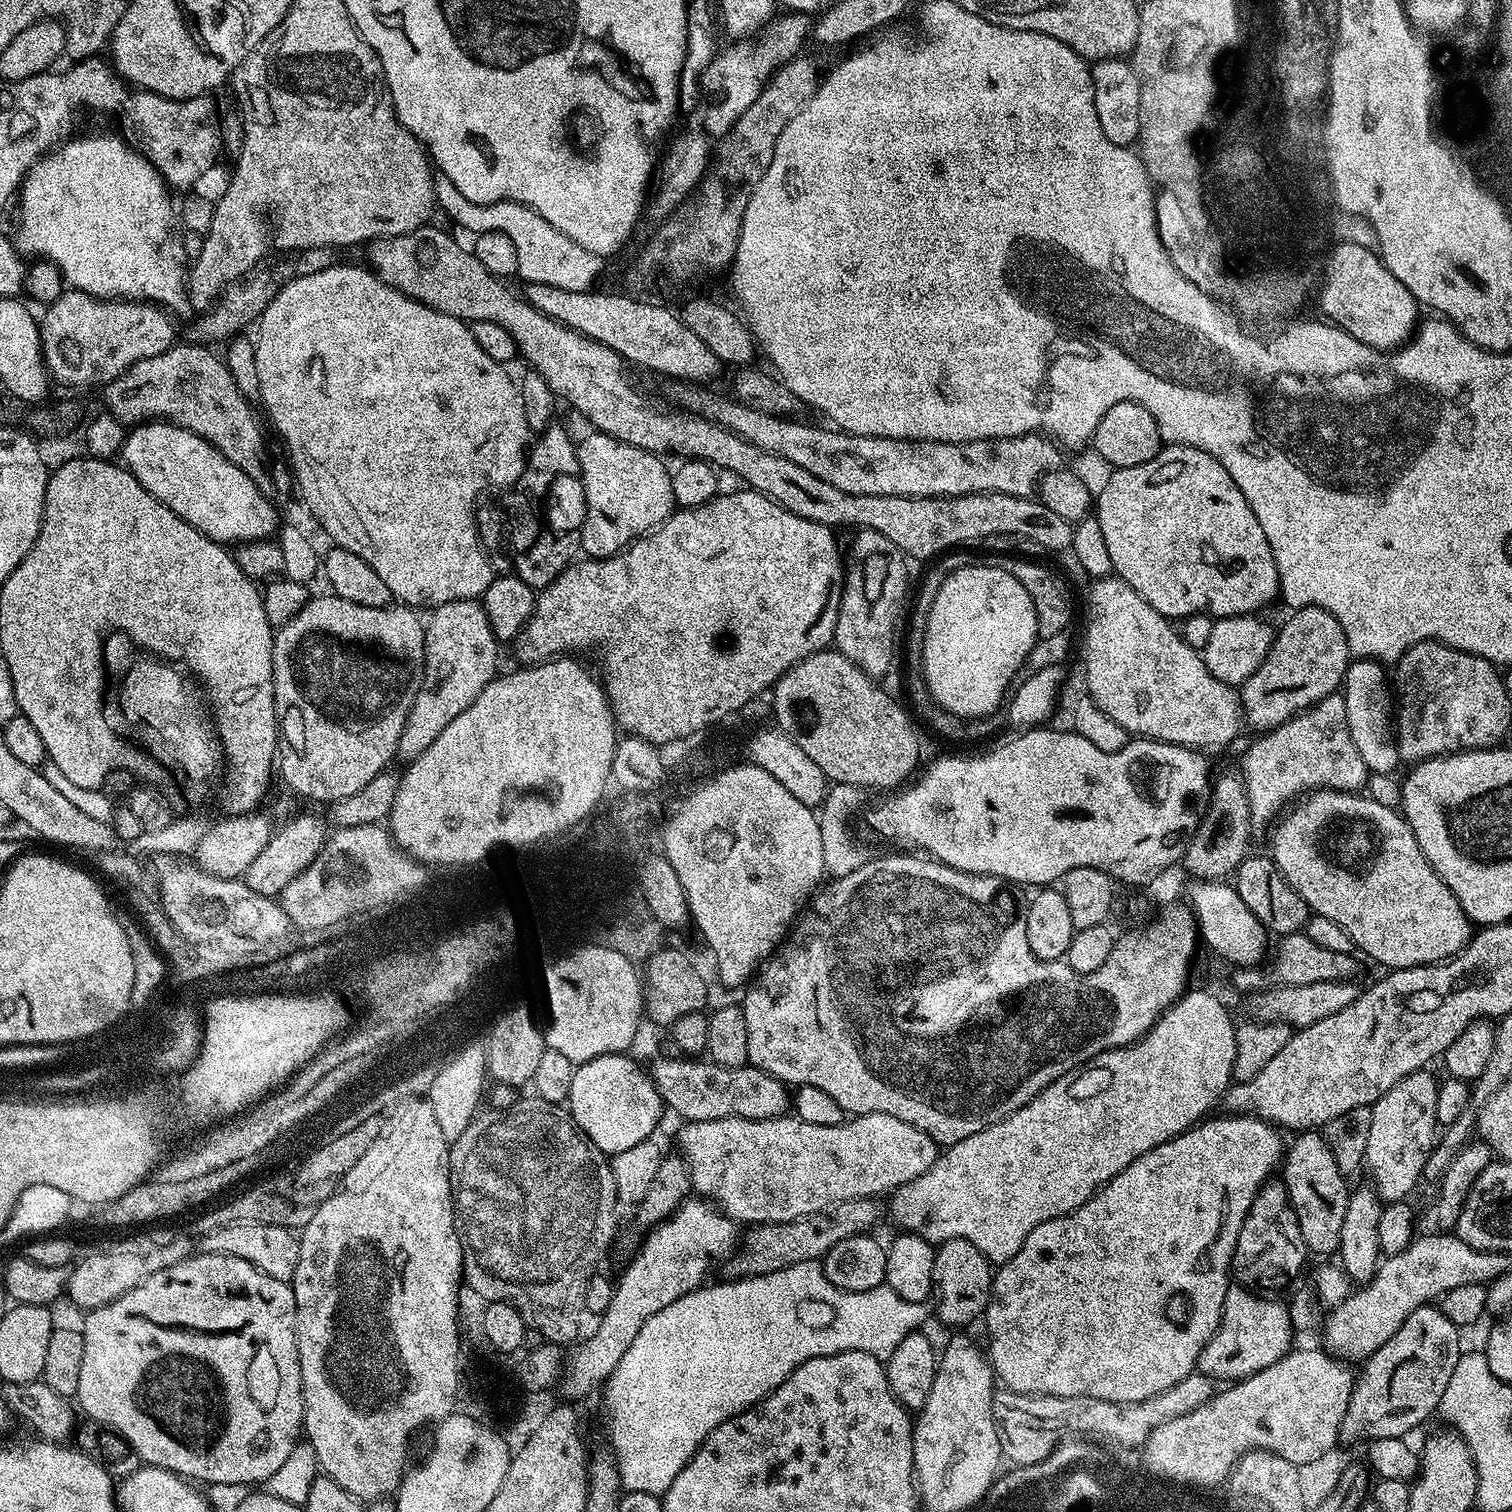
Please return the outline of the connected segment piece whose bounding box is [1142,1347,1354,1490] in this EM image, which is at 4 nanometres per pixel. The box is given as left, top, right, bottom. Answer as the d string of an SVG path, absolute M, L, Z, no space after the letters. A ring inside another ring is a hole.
M1304 1348L1293 1350L1287 1356L1283 1356L1278 1362L1274 1362L1274 1366L1270 1366L1266 1370L1262 1370L1253 1376L1247 1376L1245 1380L1235 1381L1225 1392L1217 1391L1202 1406L1198 1406L1194 1410L1190 1410L1190 1414L1182 1414L1182 1418L1174 1418L1170 1422L1164 1422L1162 1426L1158 1426L1150 1434L1148 1443L1144 1445L1142 1454L1148 1457L1148 1461L1156 1468L1156 1472L1165 1472L1169 1481L1174 1483L1189 1483L1197 1486L1197 1488L1205 1488L1216 1490L1216 1487L1223 1485L1232 1475L1232 1469L1245 1454L1256 1449L1262 1451L1270 1451L1276 1455L1281 1455L1288 1462L1292 1462L1299 1466L1312 1463L1315 1459L1326 1454L1337 1447L1340 1440L1340 1427L1342 1426L1342 1418L1346 1414L1346 1410L1350 1406L1350 1398L1352 1397L1352 1385L1354 1383L1354 1372L1347 1368L1343 1359L1337 1358L1327 1351L1316 1348Z

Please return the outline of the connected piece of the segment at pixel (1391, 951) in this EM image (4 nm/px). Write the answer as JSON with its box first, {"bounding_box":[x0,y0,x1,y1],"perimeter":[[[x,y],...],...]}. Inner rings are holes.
{"bounding_box":[1270,788,1474,969],"perimeter":[[[1319,788],[1317,792],[1309,792],[1303,798],[1297,799],[1275,821],[1272,830],[1270,859],[1276,865],[1276,869],[1284,875],[1288,885],[1304,899],[1309,913],[1322,918],[1331,918],[1334,922],[1338,922],[1338,926],[1342,926],[1346,930],[1346,934],[1350,934],[1353,945],[1359,951],[1361,948],[1370,959],[1385,964],[1385,969],[1412,968],[1415,964],[1439,964],[1441,960],[1448,960],[1451,956],[1457,956],[1466,947],[1468,941],[1472,939],[1474,935],[1472,921],[1468,919],[1467,914],[1462,910],[1462,906],[1458,906],[1458,898],[1454,898],[1454,894],[1448,889],[1446,882],[1442,882],[1442,878],[1438,878],[1438,874],[1422,854],[1422,850],[1410,830],[1408,821],[1397,809],[1382,806],[1380,803],[1374,802],[1371,796],[1367,794],[1335,792],[1333,788]]]}

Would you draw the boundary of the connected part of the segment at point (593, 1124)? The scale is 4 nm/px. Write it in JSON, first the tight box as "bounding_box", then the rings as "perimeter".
{"bounding_box":[566,1054,666,1154],"perimeter":[[[617,1054],[594,1058],[575,1069],[570,1084],[566,1101],[570,1119],[584,1137],[605,1154],[630,1150],[630,1146],[638,1146],[649,1139],[660,1124],[660,1115],[666,1112],[665,1102],[649,1073],[640,1069],[630,1057]]]}

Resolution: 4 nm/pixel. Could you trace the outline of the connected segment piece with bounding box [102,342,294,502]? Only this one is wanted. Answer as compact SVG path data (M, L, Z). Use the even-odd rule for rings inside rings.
M191 342L180 343L173 343L172 347L162 354L154 354L154 358L140 360L134 366L127 368L111 384L103 385L103 407L125 426L135 426L145 422L167 422L198 434L203 440L214 445L226 459L234 462L238 470L248 475L254 486L258 486L258 490L262 490L268 500L281 502L280 500L286 499L288 491L293 491L294 488L294 477L289 465L276 464L272 456L264 460L264 432L260 429L260 420L252 409L255 407L238 390L228 365L219 355L215 356L211 352L213 350L211 347Z

